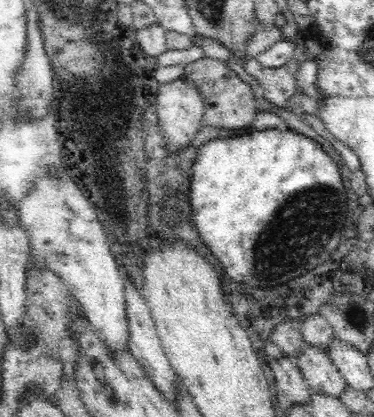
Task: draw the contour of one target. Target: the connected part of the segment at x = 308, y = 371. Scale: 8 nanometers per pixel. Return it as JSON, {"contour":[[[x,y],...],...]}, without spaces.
{"contour":[[[308,345],[304,354],[300,354],[294,362],[301,370],[313,393],[339,398],[340,394],[344,392],[347,382],[343,379],[329,354],[321,348]]]}

